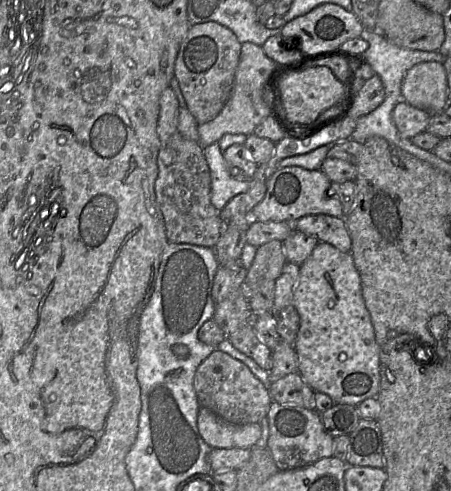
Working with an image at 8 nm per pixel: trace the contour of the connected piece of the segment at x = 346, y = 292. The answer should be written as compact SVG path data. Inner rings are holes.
M319 242L313 249L311 255L300 266L298 282L294 289L294 306L300 316L300 327L293 347L297 354L298 372L307 385L315 392L327 394L334 404L357 406L367 398L376 397L379 391L379 350L375 340L371 317L362 296L360 275L354 264L351 252L342 252L331 244Z

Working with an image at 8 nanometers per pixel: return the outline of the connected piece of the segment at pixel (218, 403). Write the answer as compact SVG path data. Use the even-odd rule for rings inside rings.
M215 349L197 368L194 389L200 407L237 425L260 423L267 416L272 398L269 389L241 361Z

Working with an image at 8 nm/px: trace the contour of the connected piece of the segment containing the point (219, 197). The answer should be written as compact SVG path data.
M218 142L204 147L204 156L211 174L211 203L221 211L232 198L250 188L251 180L237 179L230 174Z

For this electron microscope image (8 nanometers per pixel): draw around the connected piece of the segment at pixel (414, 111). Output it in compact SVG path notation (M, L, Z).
M401 99L392 111L392 120L403 138L425 132L432 114L416 108Z

